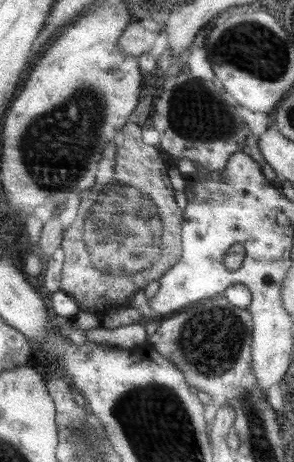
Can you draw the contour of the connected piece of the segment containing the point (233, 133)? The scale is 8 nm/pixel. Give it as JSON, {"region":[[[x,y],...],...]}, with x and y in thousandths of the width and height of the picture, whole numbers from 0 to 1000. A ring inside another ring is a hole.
{"region":[[[602,160],[561,173],[554,199],[527,225],[514,273],[541,286],[541,325],[650,351],[677,351],[704,372],[759,372],[779,355],[786,333],[827,329],[847,333],[881,359],[895,381],[929,394],[942,390],[942,372],[895,346],[888,325],[874,320],[881,294],[854,290],[840,273],[799,251],[799,229],[786,221],[738,212],[731,186],[718,173],[670,173],[650,160]]]}

